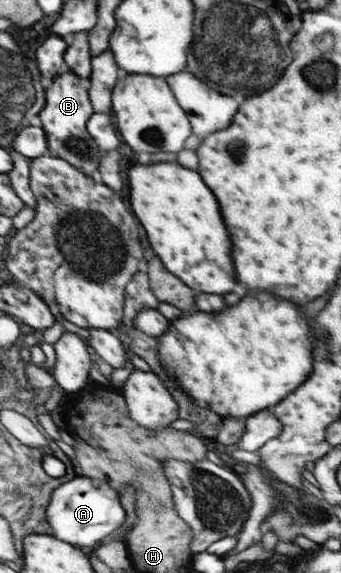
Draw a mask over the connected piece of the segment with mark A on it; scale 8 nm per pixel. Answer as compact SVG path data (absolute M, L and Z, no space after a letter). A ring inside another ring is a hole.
M84 474L73 477L55 491L47 508L47 519L52 525L53 535L84 549L84 552L92 552L108 534L126 522L128 514L120 499L120 492L102 480Z

